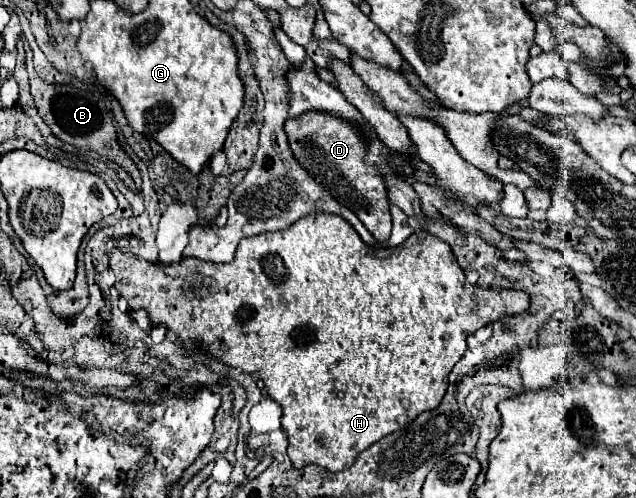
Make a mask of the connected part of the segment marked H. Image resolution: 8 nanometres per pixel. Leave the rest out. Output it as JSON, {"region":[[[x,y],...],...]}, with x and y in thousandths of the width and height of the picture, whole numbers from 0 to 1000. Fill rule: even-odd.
{"region":[[[484,430],[453,462],[434,462],[434,466],[406,470],[396,478],[381,478],[377,494],[371,498],[368,522],[358,530],[333,530],[311,518],[289,518],[283,526],[258,534],[248,526],[239,530],[211,510],[192,506],[189,498],[179,498],[173,506],[173,538],[182,550],[179,574],[186,578],[189,594],[201,602],[201,614],[208,622],[226,618],[236,631],[239,655],[261,651],[267,667],[274,667],[286,687],[292,687],[296,707],[308,699],[308,683],[311,683],[330,711],[346,719],[352,731],[365,739],[377,739],[390,751],[406,743],[421,795],[428,795],[443,815],[443,859],[456,884],[453,920],[459,924],[462,940],[475,940],[481,932],[500,932],[519,948],[535,948],[550,940],[560,916],[569,904],[575,904],[582,892],[594,888],[613,867],[629,863],[632,855],[642,855],[662,829],[687,819],[704,779],[708,743],[733,707],[733,675],[745,671],[752,659],[774,651],[799,631],[824,627],[833,610],[830,606],[833,594],[821,582],[755,578],[752,570],[736,570],[726,538],[720,534],[708,502],[708,490],[686,474],[676,474],[676,466],[670,462],[660,462],[642,474],[623,498],[585,498],[563,474],[563,466],[547,446],[541,446],[541,438],[525,430]]]}

